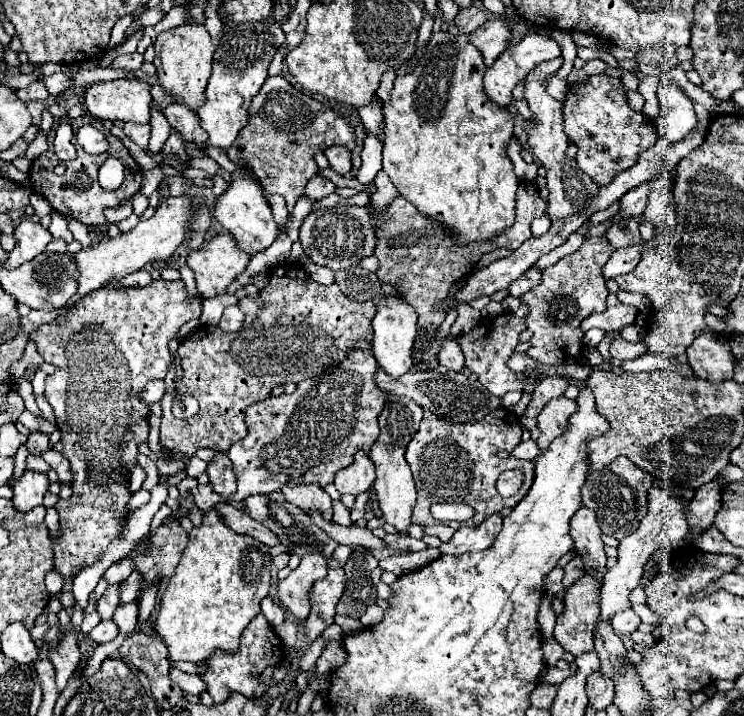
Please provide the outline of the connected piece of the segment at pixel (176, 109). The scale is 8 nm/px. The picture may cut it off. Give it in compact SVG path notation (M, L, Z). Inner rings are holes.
M172 103L164 109L164 115L170 123L172 129L176 129L184 141L188 143L196 143L196 145L204 145L208 135L206 131L200 127L200 119L198 115L194 115L194 111L186 111L186 107Z

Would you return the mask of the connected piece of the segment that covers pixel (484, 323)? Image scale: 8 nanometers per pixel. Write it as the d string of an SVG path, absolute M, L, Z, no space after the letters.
M502 313L496 319L486 317L478 323L478 327L466 335L458 337L458 343L466 357L466 367L478 375L478 381L496 397L506 395L508 391L522 391L522 379L514 371L508 369L508 359L514 347L520 343L518 335L526 329L526 319L520 319L512 313Z

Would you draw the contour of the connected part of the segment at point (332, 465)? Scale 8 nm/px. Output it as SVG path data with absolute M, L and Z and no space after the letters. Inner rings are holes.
M360 339L348 351L346 359L326 375L298 383L292 395L270 395L264 401L252 403L246 409L248 437L234 443L226 453L238 481L234 499L270 495L286 483L318 483L326 487L334 481L336 471L352 465L358 451L368 455L380 433L378 415L390 395L376 385L376 369L378 363L372 355L372 345Z

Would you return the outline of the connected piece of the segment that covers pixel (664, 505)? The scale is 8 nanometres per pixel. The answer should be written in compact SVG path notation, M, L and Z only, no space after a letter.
M660 487L650 489L650 499L648 499L648 513L642 519L638 531L634 531L632 535L620 539L618 545L618 563L614 567L608 569L604 581L602 581L602 589L600 589L600 617L602 619L612 619L612 615L616 611L624 611L630 607L628 603L628 595L632 593L632 589L638 585L642 573L644 573L644 565L646 561L652 557L654 551L658 549L666 549L666 551L674 551L680 547L686 547L686 515L684 515L684 505L682 505L682 489L676 489L678 497L666 499L666 493Z

